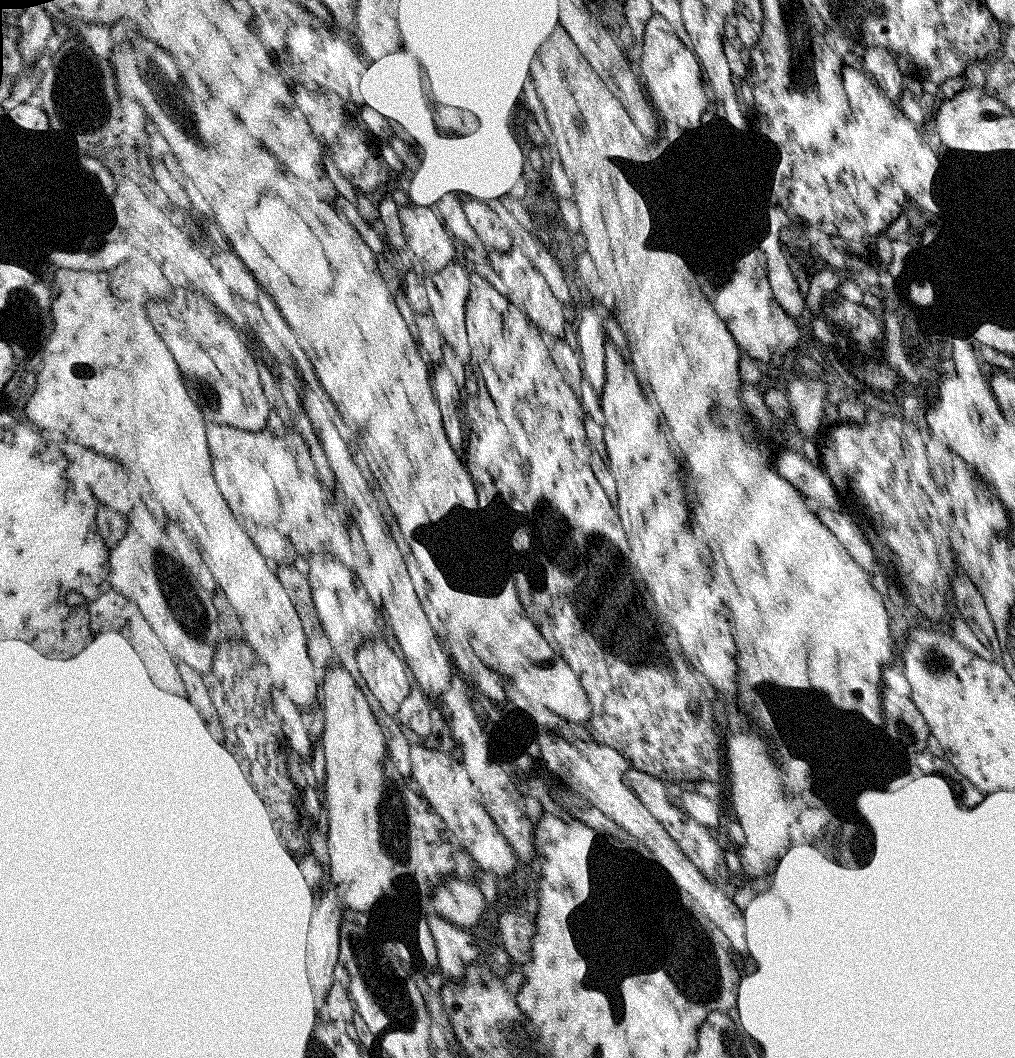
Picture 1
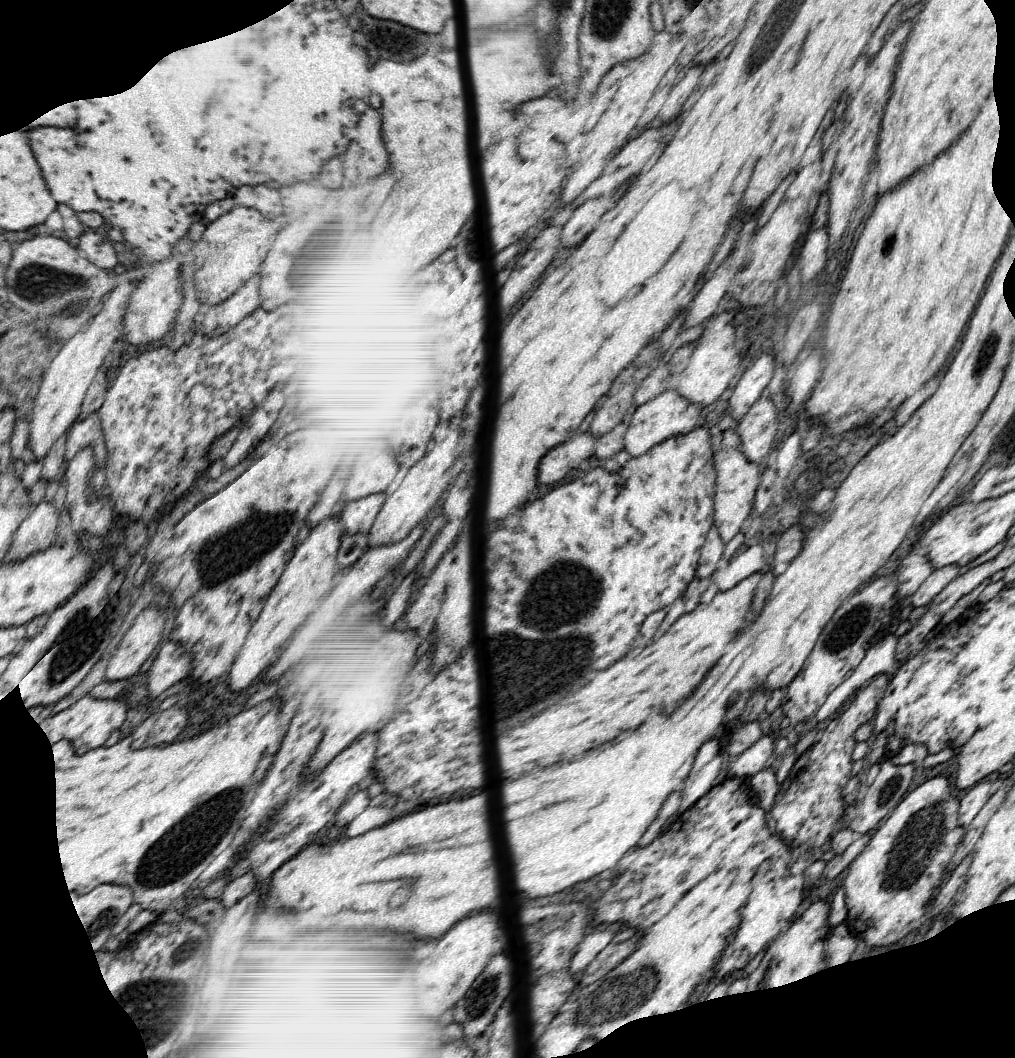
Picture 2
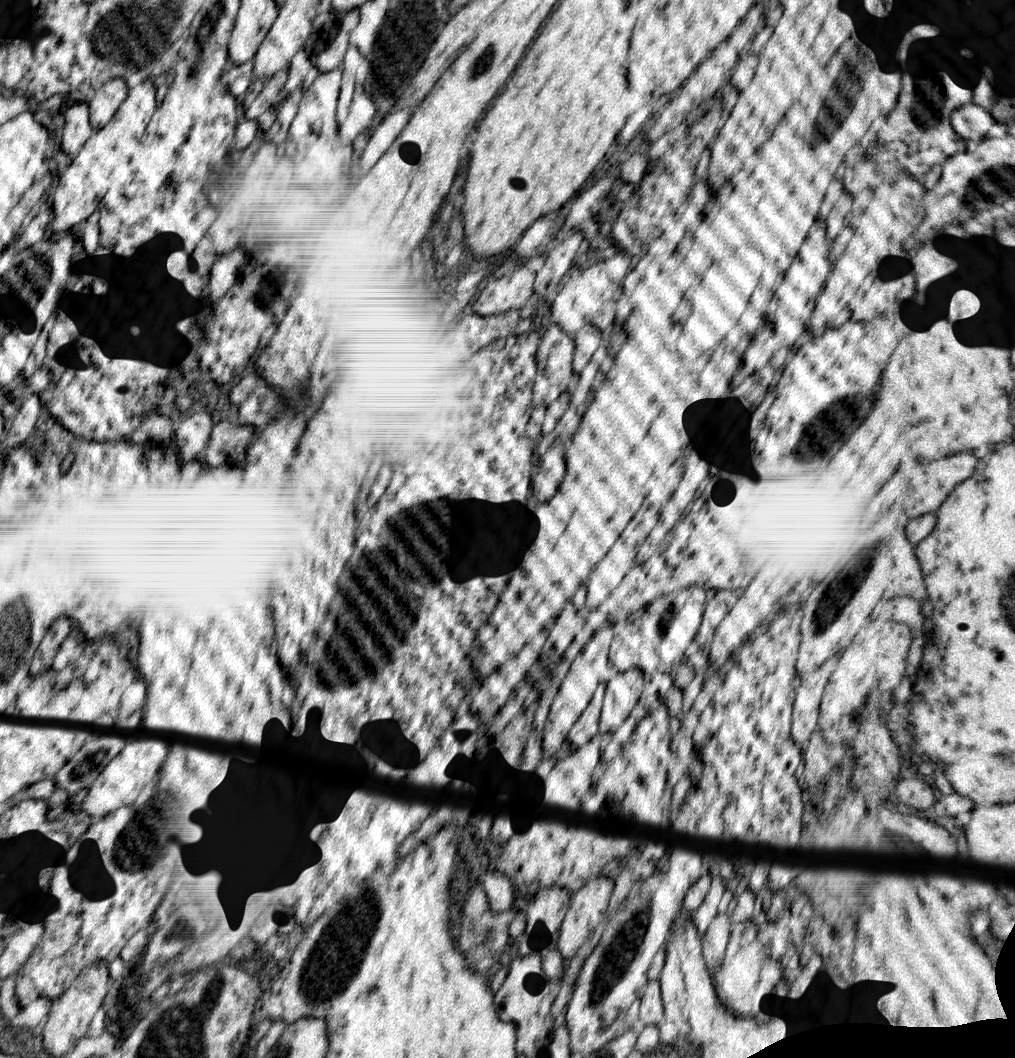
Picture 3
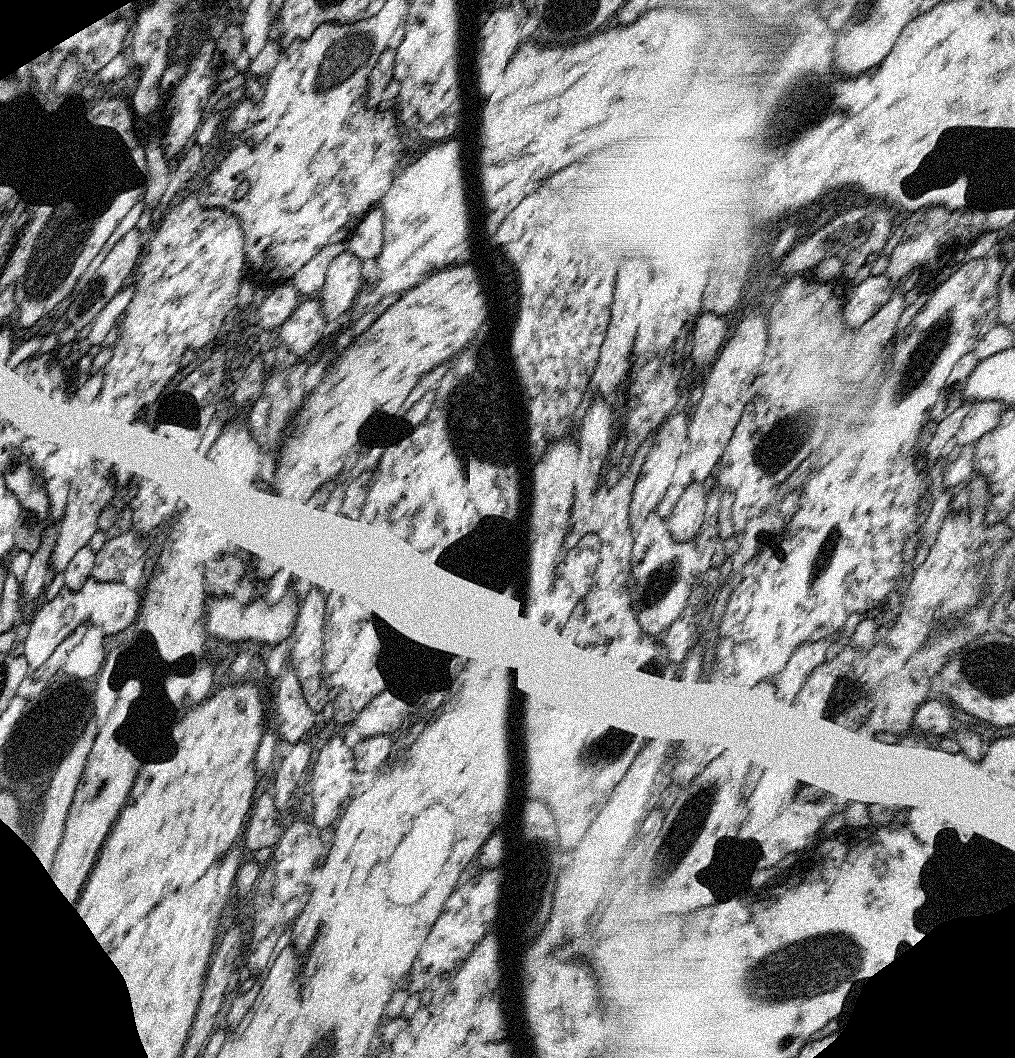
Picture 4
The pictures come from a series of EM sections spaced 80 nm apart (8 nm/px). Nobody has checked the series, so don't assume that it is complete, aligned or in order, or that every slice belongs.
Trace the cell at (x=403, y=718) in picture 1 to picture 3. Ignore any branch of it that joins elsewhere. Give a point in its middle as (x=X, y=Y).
(x=584, y=729)

